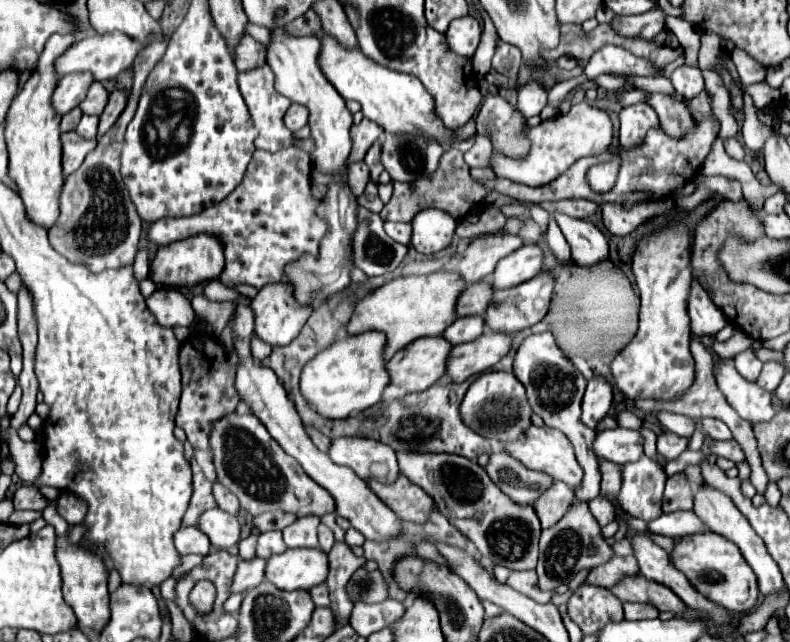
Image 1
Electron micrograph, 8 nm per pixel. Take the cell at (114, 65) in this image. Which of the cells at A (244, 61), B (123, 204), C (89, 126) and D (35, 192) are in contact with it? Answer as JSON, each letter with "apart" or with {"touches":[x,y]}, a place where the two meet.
{"A":"apart","B":{"touches":[137,54]},"C":"apart","D":{"touches":[61,55]}}

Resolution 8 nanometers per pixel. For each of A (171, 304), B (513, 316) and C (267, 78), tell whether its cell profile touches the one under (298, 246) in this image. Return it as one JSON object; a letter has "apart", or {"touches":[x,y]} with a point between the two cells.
{"A":"apart","B":"apart","C":{"touches":[272,151]}}

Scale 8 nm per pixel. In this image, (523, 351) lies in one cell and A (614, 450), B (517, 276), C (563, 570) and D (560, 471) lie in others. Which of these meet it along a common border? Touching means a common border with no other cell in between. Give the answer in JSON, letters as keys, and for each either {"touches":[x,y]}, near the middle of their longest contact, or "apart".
{"A":{"touches":[592,446]},"B":"apart","C":{"touches":[581,501]},"D":{"touches":[573,449]}}

